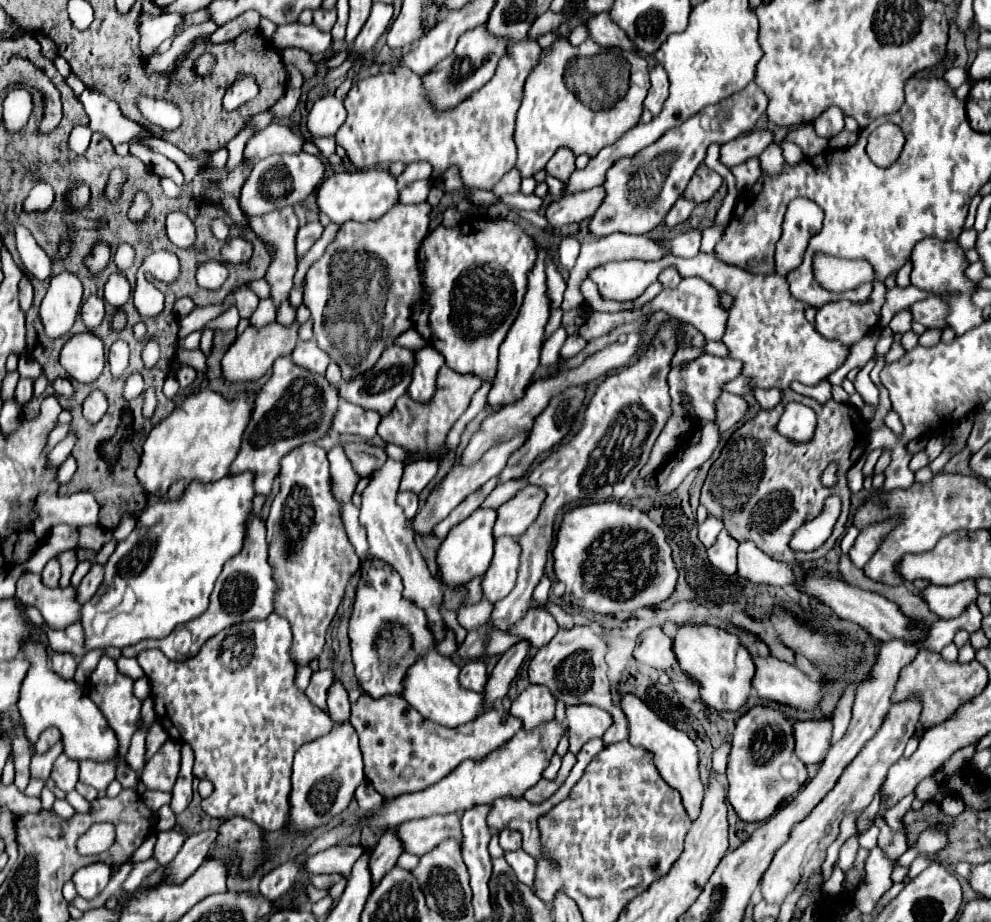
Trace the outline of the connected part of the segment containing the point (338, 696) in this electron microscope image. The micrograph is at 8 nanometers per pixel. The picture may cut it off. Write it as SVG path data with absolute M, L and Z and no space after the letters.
M334 681L334 685L328 691L328 715L334 723L346 723L350 719L350 701L348 693L342 687L340 681Z

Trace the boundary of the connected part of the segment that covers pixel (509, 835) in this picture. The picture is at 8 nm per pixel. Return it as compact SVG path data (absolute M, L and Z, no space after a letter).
M504 829L500 833L500 845L502 845L504 851L516 851L516 849L520 849L522 847L522 835L520 835L520 831L508 831L508 829Z

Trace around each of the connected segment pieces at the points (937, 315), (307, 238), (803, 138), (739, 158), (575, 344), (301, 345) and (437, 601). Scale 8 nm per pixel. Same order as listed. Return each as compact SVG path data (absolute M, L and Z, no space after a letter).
M932 295L932 297L926 297L926 299L910 305L910 313L912 313L912 321L918 321L924 327L932 329L932 327L944 325L944 319L948 315L948 307L938 297Z
M314 221L314 223L306 223L304 227L298 229L298 235L296 235L296 253L298 257L302 257L322 235L324 227L320 221Z
M804 125L804 127L798 127L798 129L792 129L788 131L786 135L786 141L792 141L796 143L804 157L812 157L812 155L820 155L820 151L824 151L828 147L828 139L822 139L814 133L814 127L812 125Z
M754 129L746 135L740 135L728 143L722 145L722 157L720 161L726 167L734 167L740 165L752 157L762 155L762 151L774 141L774 133L772 131L764 131L764 129Z
M574 335L574 337L568 337L564 347L560 349L560 361L566 361L574 355L578 355L578 351L582 351L586 347L586 341L580 337L580 335Z
M315 339L308 341L298 341L292 359L296 365L310 369L314 373L324 373L328 367L328 353L318 347Z
M388 458L386 463L382 465L382 469L372 473L372 481L364 489L364 493L362 493L360 523L364 527L368 527L370 553L374 557L380 557L382 561L392 565L400 573L402 583L404 583L404 597L412 599L412 603L416 603L416 607L424 609L426 621L428 621L428 629L434 635L434 641L438 645L446 637L446 621L444 621L444 617L440 613L440 605L442 605L444 593L440 589L440 581L426 567L426 561L422 559L420 551L416 547L412 531L408 531L408 519L400 511L400 507L396 505L396 497L403 471L404 465L402 465L402 462Z

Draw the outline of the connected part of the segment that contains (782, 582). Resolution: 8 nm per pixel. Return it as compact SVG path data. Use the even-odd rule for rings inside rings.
M752 541L738 545L737 575L750 579L752 583L768 583L786 587L788 585L788 563L778 563L760 551Z

